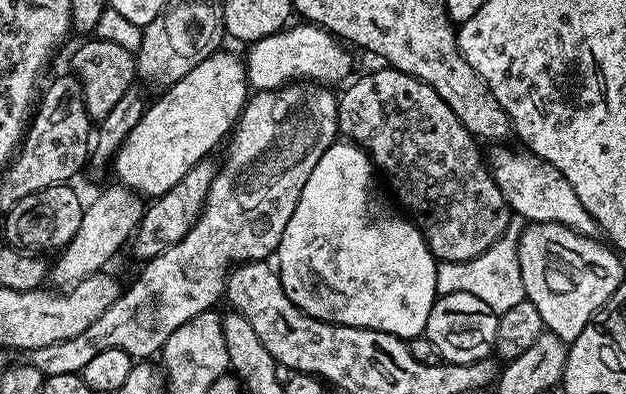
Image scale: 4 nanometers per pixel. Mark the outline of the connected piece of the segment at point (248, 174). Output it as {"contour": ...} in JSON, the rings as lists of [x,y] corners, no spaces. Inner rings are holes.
{"contour":[[[291,82],[282,85],[281,88],[274,88],[271,92],[255,91],[247,99],[246,104],[242,108],[242,115],[239,116],[238,123],[232,129],[232,135],[225,145],[225,148],[227,147],[226,157],[220,160],[218,173],[212,178],[212,186],[208,190],[208,198],[204,202],[202,213],[199,214],[198,220],[192,226],[192,230],[188,230],[188,234],[180,242],[176,242],[176,246],[164,250],[164,254],[145,261],[141,265],[142,273],[135,278],[134,285],[127,292],[125,289],[119,295],[118,300],[112,302],[112,306],[108,306],[108,310],[104,310],[104,314],[100,314],[100,318],[96,318],[96,322],[92,322],[92,326],[88,326],[88,330],[83,330],[80,334],[76,334],[76,338],[68,338],[64,342],[52,342],[52,346],[35,348],[33,352],[29,353],[29,363],[34,364],[36,370],[42,372],[43,377],[48,377],[55,376],[56,374],[72,374],[73,372],[81,374],[84,366],[88,366],[88,362],[92,362],[92,358],[96,358],[96,354],[101,354],[103,350],[116,350],[119,348],[127,352],[131,358],[157,357],[161,353],[164,342],[168,342],[172,330],[184,326],[184,322],[196,318],[196,314],[211,311],[215,307],[214,303],[217,300],[221,301],[223,299],[226,289],[226,278],[231,269],[239,264],[249,264],[252,260],[266,260],[273,257],[277,253],[278,243],[284,234],[284,226],[288,226],[288,218],[292,218],[292,210],[296,210],[296,202],[304,190],[304,182],[308,182],[312,170],[316,170],[316,162],[320,162],[320,158],[324,158],[324,150],[328,150],[328,146],[335,143],[336,137],[339,135],[338,96],[330,92],[333,91],[329,87],[313,82]]]}

